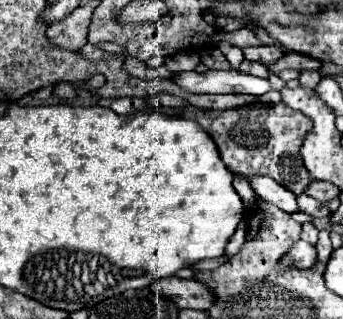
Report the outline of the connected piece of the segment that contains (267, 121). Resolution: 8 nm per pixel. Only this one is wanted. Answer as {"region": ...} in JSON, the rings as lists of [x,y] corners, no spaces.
{"region":[[[284,102],[278,104],[248,104],[234,110],[200,110],[194,108],[194,122],[198,122],[216,142],[226,168],[234,174],[264,174],[274,178],[278,184],[294,194],[302,194],[312,182],[304,168],[300,146],[312,128],[312,118],[288,108]]]}

